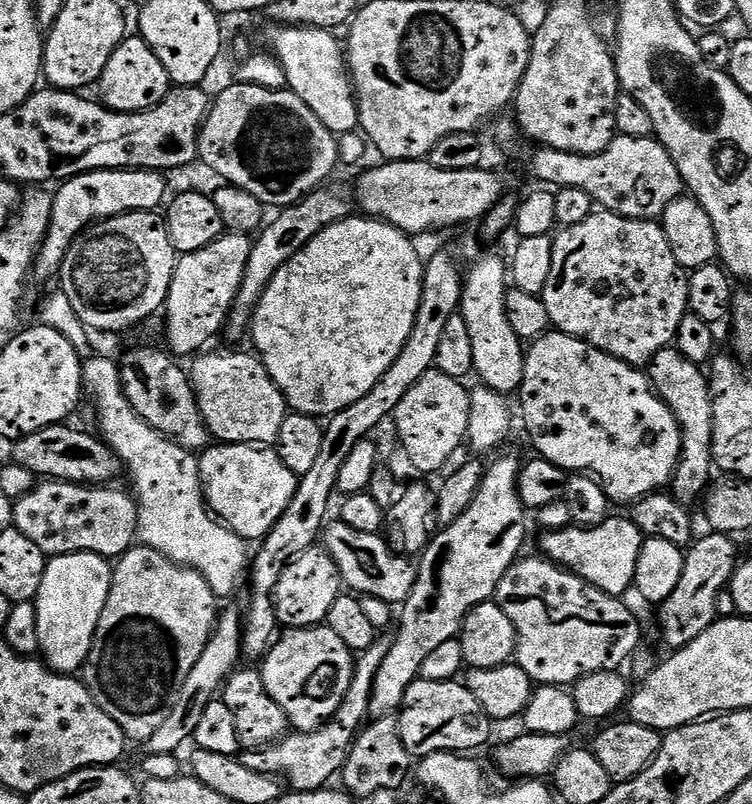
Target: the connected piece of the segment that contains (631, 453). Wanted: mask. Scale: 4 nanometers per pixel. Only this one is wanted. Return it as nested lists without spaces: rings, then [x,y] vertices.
[[[549,330],[544,333],[544,335],[538,337],[537,340],[531,341],[527,345],[526,355],[524,357],[524,377],[522,378],[522,382],[520,383],[520,387],[518,389],[518,397],[520,396],[520,408],[518,404],[518,412],[524,415],[524,428],[528,431],[528,436],[532,439],[532,444],[536,447],[535,455],[539,457],[541,460],[549,460],[550,462],[554,462],[554,466],[558,466],[559,468],[563,468],[565,472],[569,474],[587,474],[590,476],[596,477],[597,480],[600,481],[600,485],[602,486],[602,490],[606,495],[608,495],[609,501],[613,505],[616,504],[625,504],[625,506],[631,506],[636,503],[637,500],[641,500],[643,496],[649,496],[652,492],[657,490],[664,490],[671,485],[672,476],[676,472],[676,467],[678,466],[678,462],[680,461],[680,451],[682,450],[682,438],[680,437],[680,427],[678,426],[678,422],[674,418],[674,414],[668,409],[666,406],[666,402],[662,397],[656,395],[655,388],[652,387],[652,381],[648,379],[647,375],[639,367],[633,366],[631,364],[627,364],[626,362],[622,362],[618,358],[614,358],[610,354],[606,354],[602,350],[598,350],[594,346],[590,346],[587,344],[585,340],[579,340],[578,338],[574,338],[573,336],[567,336],[564,332],[558,332],[555,330]]]

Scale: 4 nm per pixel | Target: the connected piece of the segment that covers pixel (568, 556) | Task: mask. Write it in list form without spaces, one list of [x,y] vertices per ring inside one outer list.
[[[612,514],[593,528],[569,526],[553,532],[545,531],[543,535],[539,551],[552,563],[582,577],[598,590],[620,598],[625,595],[623,592],[627,588],[631,589],[635,585],[638,554],[646,537],[631,518],[624,517],[623,520],[622,517]]]

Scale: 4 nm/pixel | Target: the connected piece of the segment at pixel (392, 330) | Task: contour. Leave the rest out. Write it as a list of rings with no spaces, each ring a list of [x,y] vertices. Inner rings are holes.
[[[353,214],[306,242],[270,278],[270,286],[266,286],[252,316],[251,347],[280,387],[289,409],[317,418],[338,414],[346,406],[354,406],[358,398],[366,398],[382,374],[394,366],[394,358],[402,354],[402,346],[406,346],[410,330],[414,330],[414,318],[422,298],[425,261],[422,256],[420,260],[411,243],[415,244],[408,233],[398,231],[394,225]]]

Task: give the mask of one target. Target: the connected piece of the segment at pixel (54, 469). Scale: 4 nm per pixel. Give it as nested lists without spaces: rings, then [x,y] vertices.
[[[67,423],[51,424],[29,436],[22,436],[11,445],[11,459],[18,466],[26,466],[37,478],[69,480],[72,484],[111,485],[125,471],[124,463],[99,435],[68,428]]]

